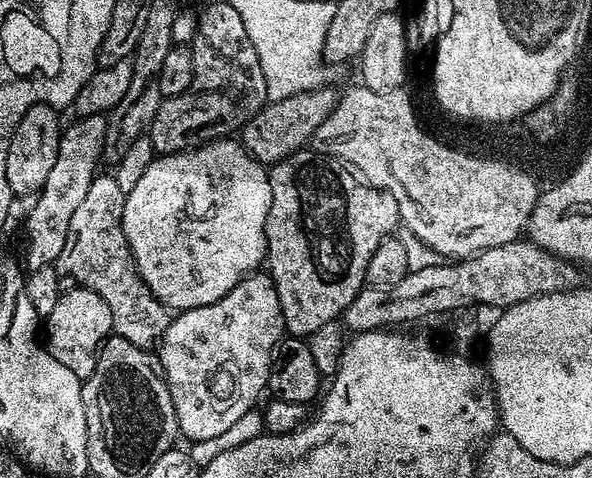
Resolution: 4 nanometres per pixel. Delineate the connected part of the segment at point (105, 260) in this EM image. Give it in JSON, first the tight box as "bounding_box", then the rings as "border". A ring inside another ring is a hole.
{"bounding_box":[60,175,172,349],"border":[[[95,175],[92,186],[88,186],[88,194],[80,201],[76,214],[72,214],[72,222],[68,222],[68,234],[64,242],[64,250],[60,257],[60,268],[71,276],[75,285],[92,290],[108,302],[108,310],[112,310],[113,335],[124,338],[141,348],[153,349],[168,330],[172,319],[171,309],[167,308],[152,294],[152,290],[142,280],[142,275],[134,265],[134,255],[130,252],[128,238],[124,234],[124,202],[126,193],[120,190],[113,175]]]}

